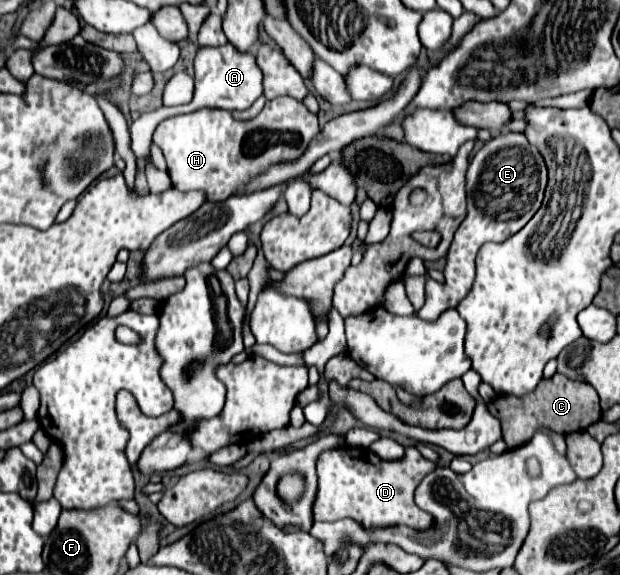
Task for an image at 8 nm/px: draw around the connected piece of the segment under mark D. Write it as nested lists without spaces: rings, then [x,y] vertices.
[[[342,446],[326,450],[318,456],[318,496],[314,502],[314,520],[334,522],[352,518],[368,530],[388,526],[408,526],[426,530],[432,526],[432,516],[414,504],[414,490],[420,480],[436,468],[436,462],[426,460],[416,446],[408,446],[400,460],[382,460],[368,448]]]

